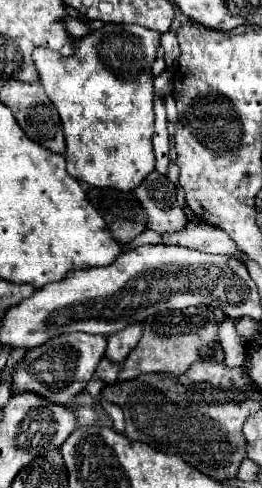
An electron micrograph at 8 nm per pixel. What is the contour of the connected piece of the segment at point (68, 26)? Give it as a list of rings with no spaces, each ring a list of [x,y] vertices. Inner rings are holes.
[[[67,16],[67,18],[63,20],[63,26],[65,26],[65,30],[67,30],[69,36],[77,36],[77,34],[85,36],[85,34],[89,32],[89,28],[87,28],[85,24],[81,24],[79,20],[75,20],[75,18],[71,18],[71,16]]]

